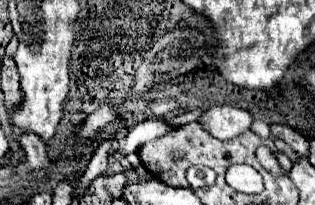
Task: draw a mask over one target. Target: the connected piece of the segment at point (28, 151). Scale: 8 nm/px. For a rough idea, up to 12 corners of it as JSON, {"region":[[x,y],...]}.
{"region":[[33,131],[19,143],[31,167],[49,165],[45,141]]}

